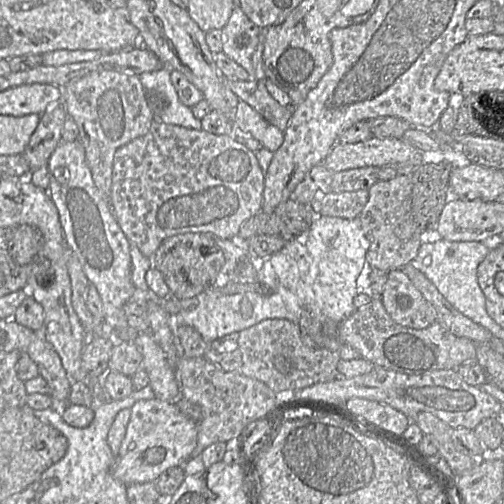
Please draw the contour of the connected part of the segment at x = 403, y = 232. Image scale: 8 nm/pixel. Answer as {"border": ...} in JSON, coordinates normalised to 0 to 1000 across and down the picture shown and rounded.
{"border":[[[790,347],[770,359],[748,359],[730,375],[732,397],[712,427],[734,478],[726,516],[738,534],[772,540],[798,534],[829,506],[837,458],[817,427],[817,357],[813,347]]]}

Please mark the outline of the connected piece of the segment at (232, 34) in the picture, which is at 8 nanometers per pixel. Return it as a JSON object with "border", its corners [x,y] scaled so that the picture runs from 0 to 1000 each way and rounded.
{"border":[[[464,12],[450,48],[440,56],[440,103],[458,119],[482,133],[494,147],[496,159],[524,159],[522,115],[526,60],[506,50],[478,20]]]}

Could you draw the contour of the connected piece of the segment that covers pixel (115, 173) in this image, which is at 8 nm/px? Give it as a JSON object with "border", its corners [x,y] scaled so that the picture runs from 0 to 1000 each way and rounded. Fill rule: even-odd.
{"border":[[[306,238],[296,260],[232,296],[224,315],[222,365],[216,391],[220,421],[242,460],[260,486],[270,486],[288,508],[302,508],[319,480],[339,468],[365,462],[417,462],[435,472],[468,468],[482,442],[520,415],[524,343],[514,329],[506,304],[452,268],[425,268],[403,258],[327,246]]]}

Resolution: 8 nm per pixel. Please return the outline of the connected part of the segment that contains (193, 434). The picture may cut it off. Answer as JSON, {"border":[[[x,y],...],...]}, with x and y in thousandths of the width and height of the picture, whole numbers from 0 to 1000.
{"border":[[[312,790],[278,794],[260,810],[250,849],[224,929],[224,944],[248,958],[308,954],[335,929],[361,925],[391,881],[391,837],[365,823],[343,796]]]}

